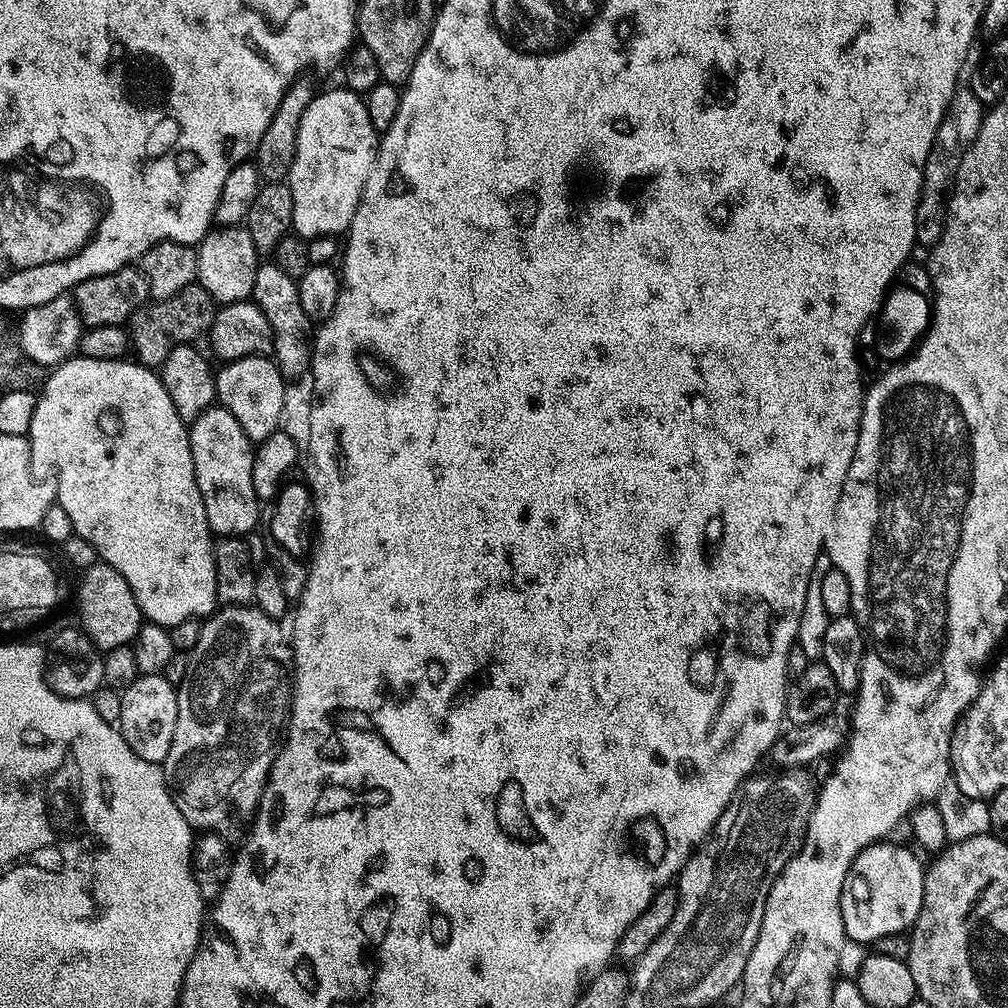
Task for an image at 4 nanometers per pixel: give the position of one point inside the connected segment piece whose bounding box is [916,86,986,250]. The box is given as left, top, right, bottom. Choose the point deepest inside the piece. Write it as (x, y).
(964, 117)

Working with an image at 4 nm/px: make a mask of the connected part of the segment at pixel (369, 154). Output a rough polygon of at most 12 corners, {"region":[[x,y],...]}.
{"region":[[367,103],[306,106],[286,183],[292,232],[347,233],[376,161]]}

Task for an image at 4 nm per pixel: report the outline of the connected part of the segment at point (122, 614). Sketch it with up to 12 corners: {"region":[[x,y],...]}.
{"region":[[114,566],[83,569],[80,620],[97,648],[135,641],[140,607]]}

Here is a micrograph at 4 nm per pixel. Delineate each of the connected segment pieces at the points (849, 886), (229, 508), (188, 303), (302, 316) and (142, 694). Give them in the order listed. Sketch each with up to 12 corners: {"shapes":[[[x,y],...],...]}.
{"shapes":[[[877,842],[854,858],[840,895],[844,935],[875,945],[907,933],[925,865]],[[230,410],[191,421],[208,528],[257,531],[254,442]],[[197,282],[130,321],[139,363],[159,369],[212,331],[218,305]],[[261,263],[251,299],[285,378],[309,371],[310,321],[296,280]],[[137,676],[118,725],[136,759],[163,765],[177,687]]]}

